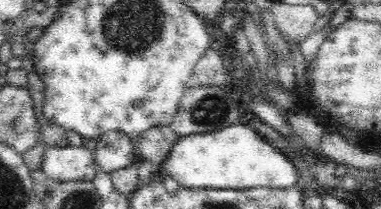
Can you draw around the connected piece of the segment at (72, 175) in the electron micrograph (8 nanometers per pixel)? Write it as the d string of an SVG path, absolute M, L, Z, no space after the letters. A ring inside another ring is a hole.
M48 146L40 169L46 177L58 182L90 182L96 174L97 164L86 147Z

